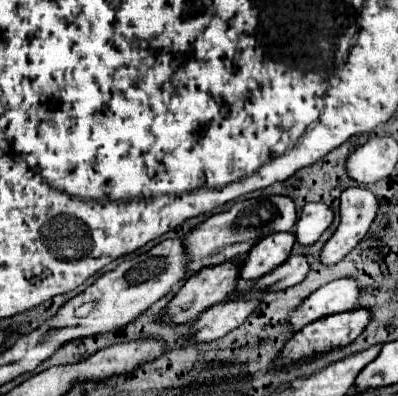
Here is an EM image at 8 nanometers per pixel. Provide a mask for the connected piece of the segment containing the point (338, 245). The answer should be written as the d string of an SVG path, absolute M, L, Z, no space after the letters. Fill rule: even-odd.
M347 188L341 194L339 214L341 222L335 234L325 242L321 250L321 264L333 266L351 252L357 242L369 230L375 214L379 210L379 200L365 188Z

